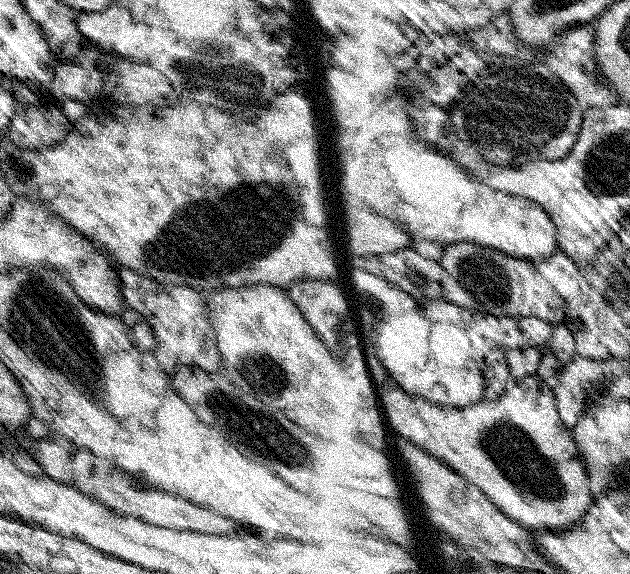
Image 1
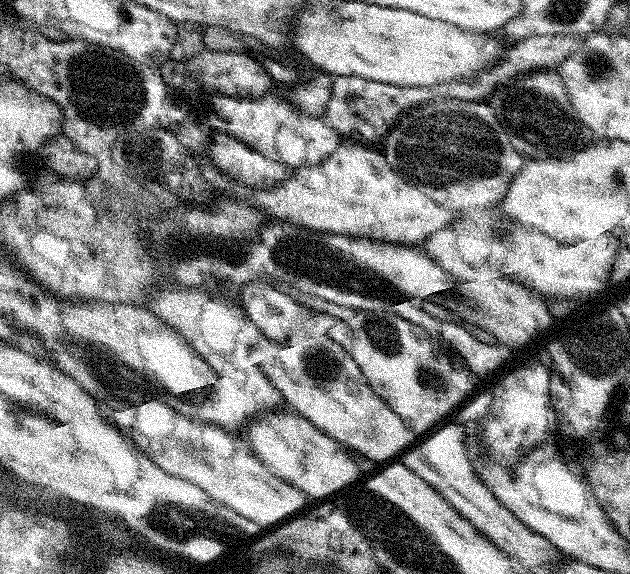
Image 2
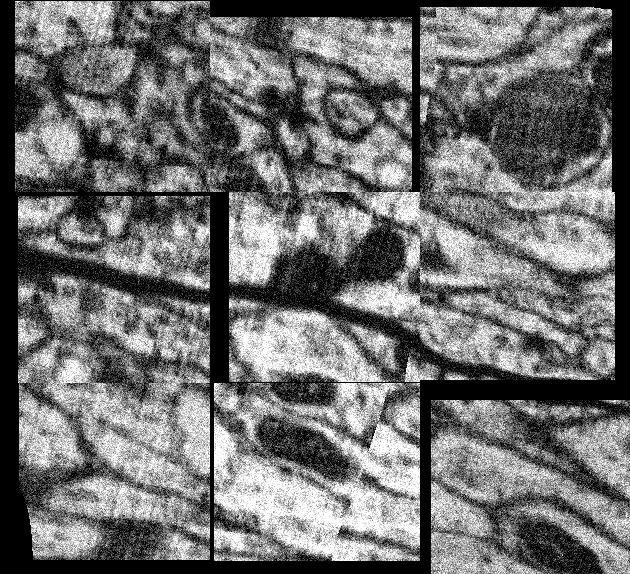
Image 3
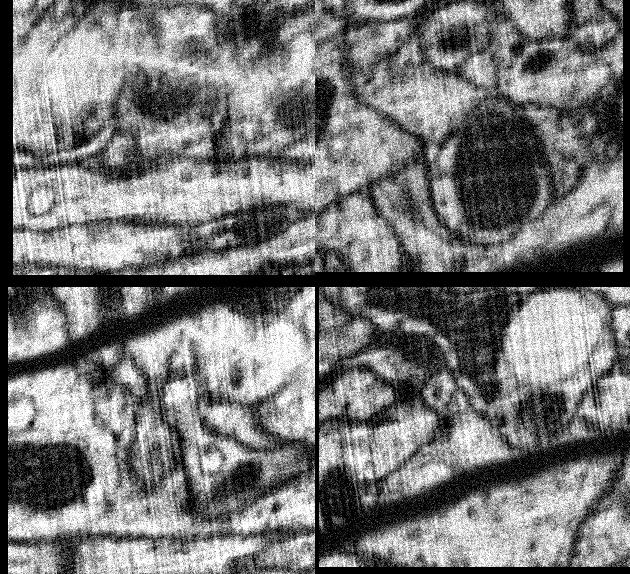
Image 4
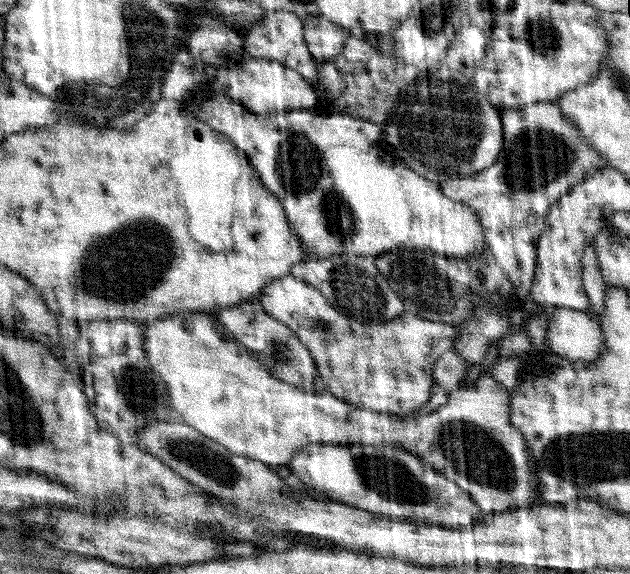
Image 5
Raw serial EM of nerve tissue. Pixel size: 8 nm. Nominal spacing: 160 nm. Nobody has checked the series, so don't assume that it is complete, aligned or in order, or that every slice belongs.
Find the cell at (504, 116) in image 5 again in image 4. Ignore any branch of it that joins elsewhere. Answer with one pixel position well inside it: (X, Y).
(431, 250)

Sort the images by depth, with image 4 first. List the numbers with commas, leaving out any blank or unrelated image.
4, 5, 1, 3, 2

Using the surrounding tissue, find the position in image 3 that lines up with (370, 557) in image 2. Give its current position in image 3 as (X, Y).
(507, 561)

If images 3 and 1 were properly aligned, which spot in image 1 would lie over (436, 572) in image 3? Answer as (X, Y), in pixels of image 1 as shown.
(357, 529)

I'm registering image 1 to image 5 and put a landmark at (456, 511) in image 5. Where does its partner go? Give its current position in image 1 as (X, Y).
(470, 510)

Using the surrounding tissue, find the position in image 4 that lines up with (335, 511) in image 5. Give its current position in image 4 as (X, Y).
(292, 517)

